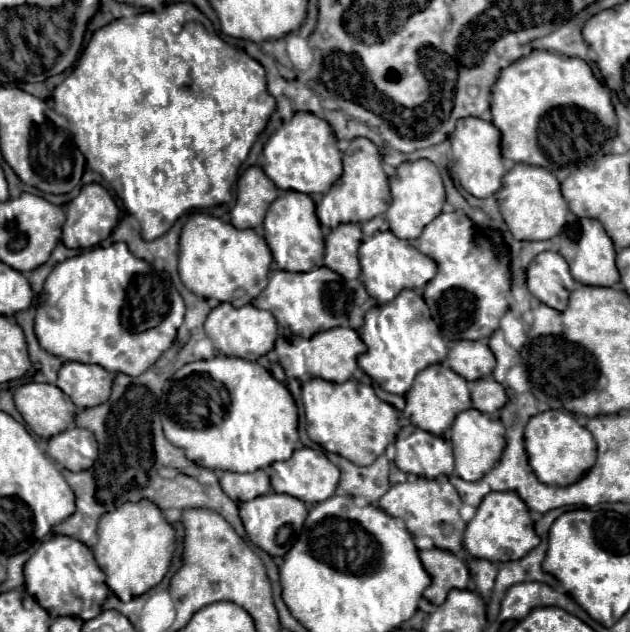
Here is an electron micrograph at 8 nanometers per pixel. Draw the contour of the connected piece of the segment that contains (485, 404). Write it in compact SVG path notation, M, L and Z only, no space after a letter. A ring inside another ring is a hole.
M483 377L479 381L469 383L473 407L483 413L495 413L507 403L507 395L501 383L491 377Z

